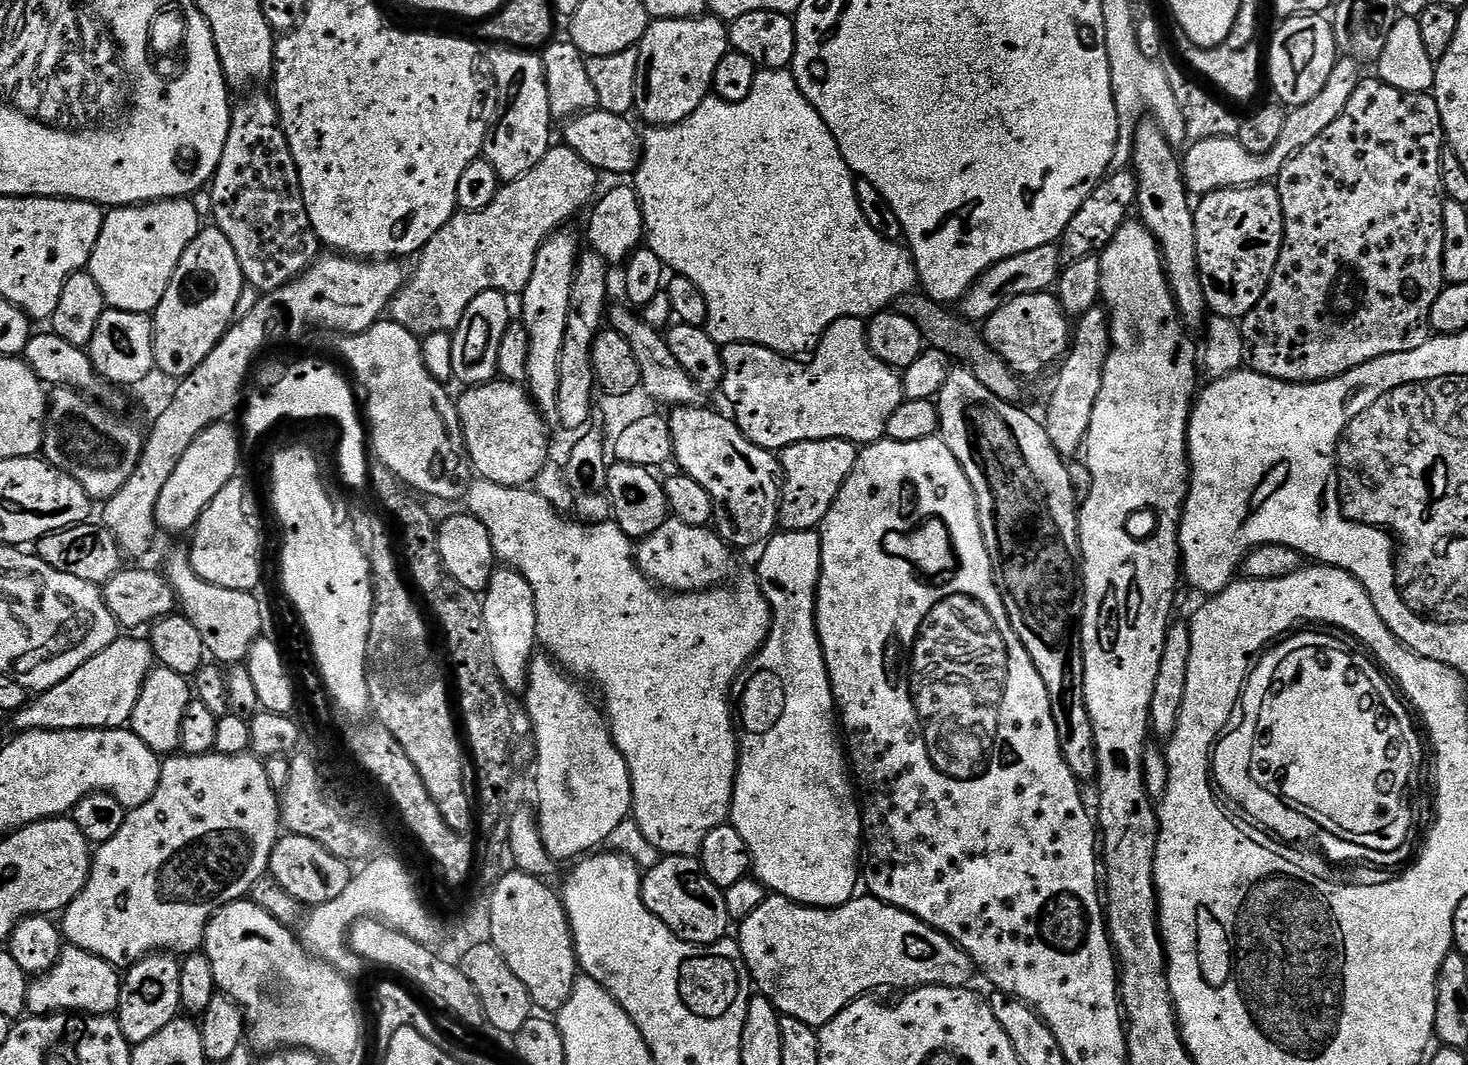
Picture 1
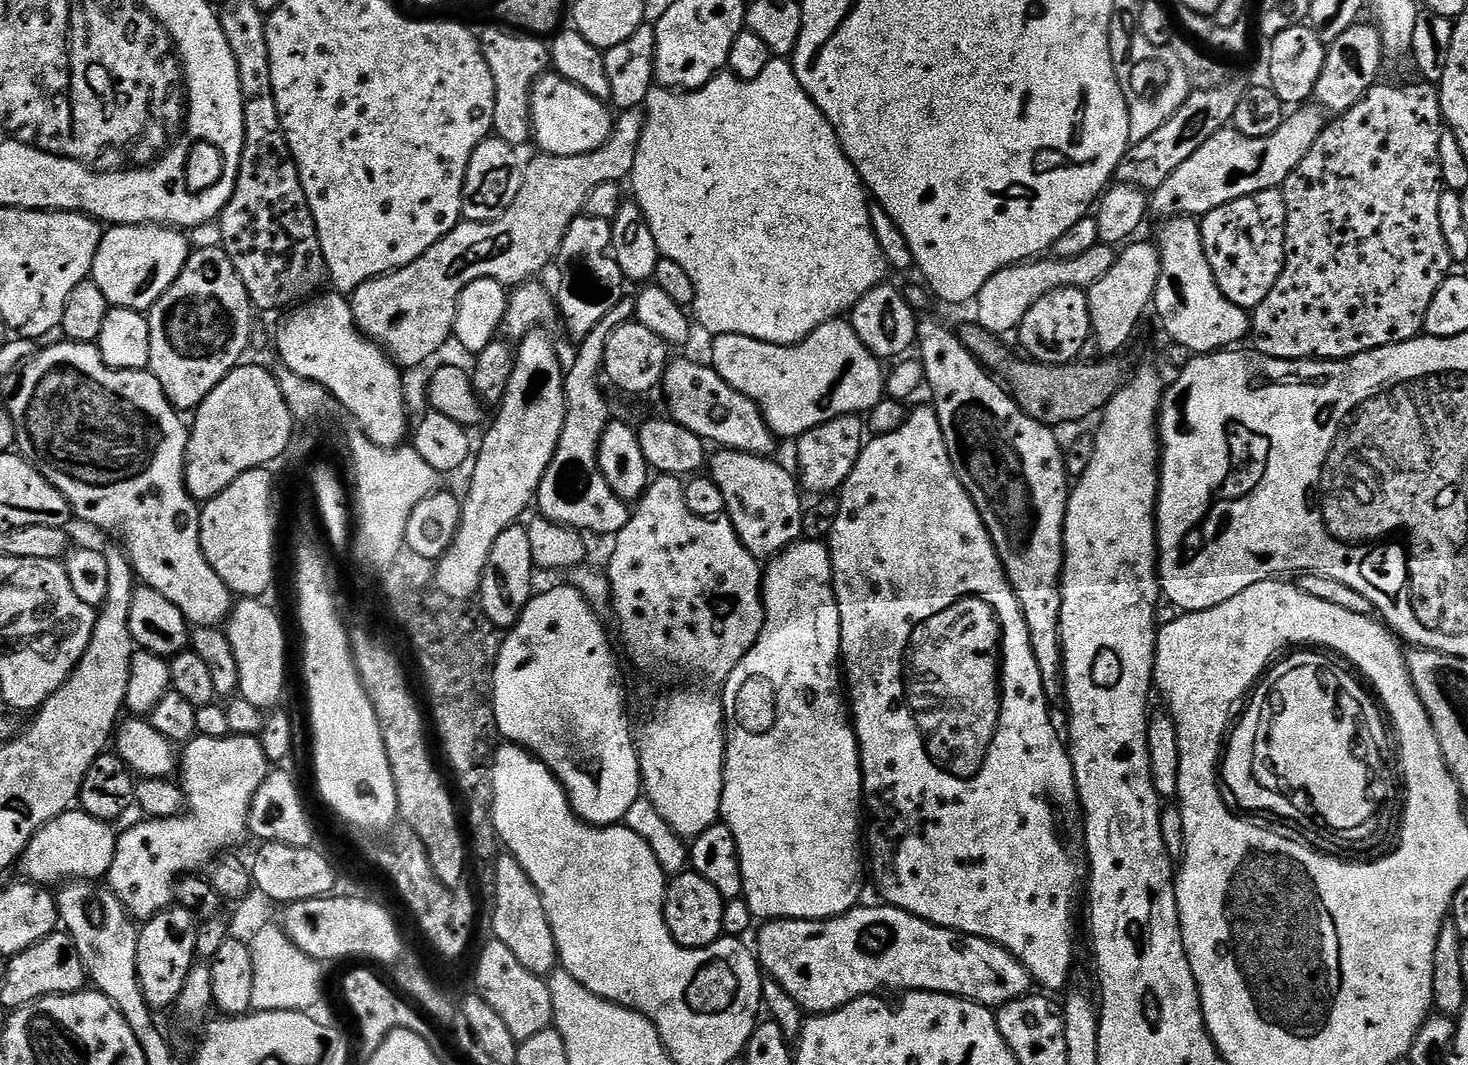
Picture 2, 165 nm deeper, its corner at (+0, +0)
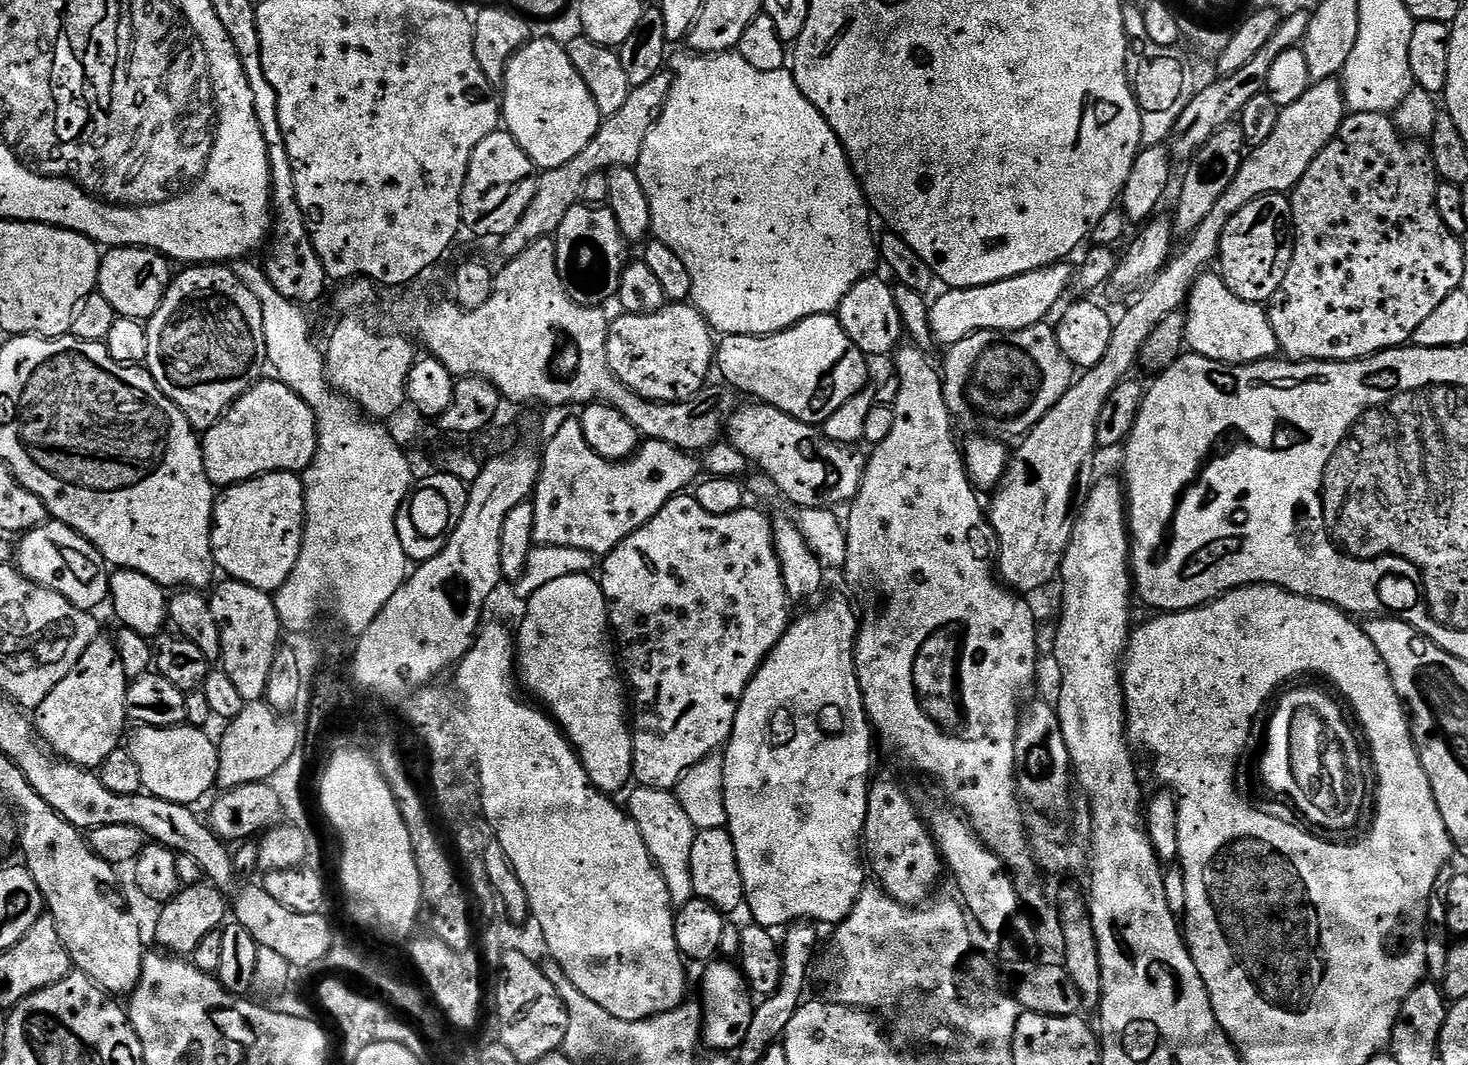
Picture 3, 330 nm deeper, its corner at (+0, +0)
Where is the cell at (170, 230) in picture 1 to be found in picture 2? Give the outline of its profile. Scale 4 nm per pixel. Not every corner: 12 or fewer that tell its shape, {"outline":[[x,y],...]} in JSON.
{"outline":[[117,224],[90,279],[147,313],[190,255],[183,231]]}

